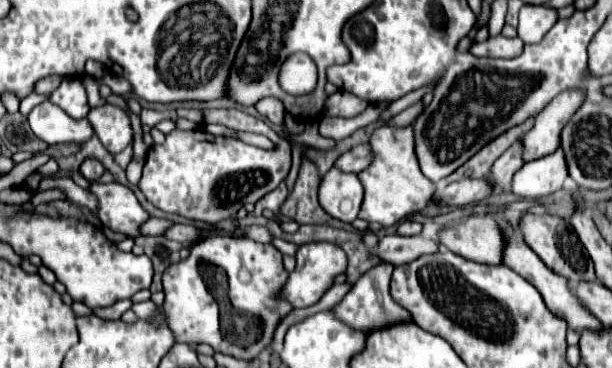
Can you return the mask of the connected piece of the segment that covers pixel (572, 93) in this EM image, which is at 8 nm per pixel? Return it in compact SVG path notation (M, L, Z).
M568 89L554 97L538 115L534 127L524 135L524 161L534 161L554 153L560 147L560 129L568 123L568 117L584 101L584 89Z

